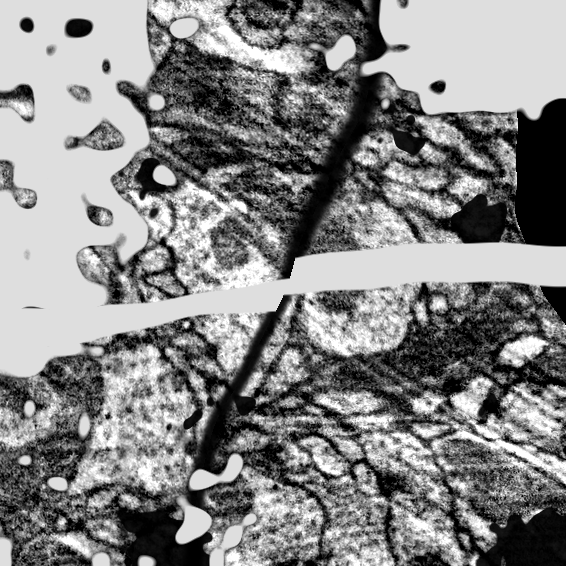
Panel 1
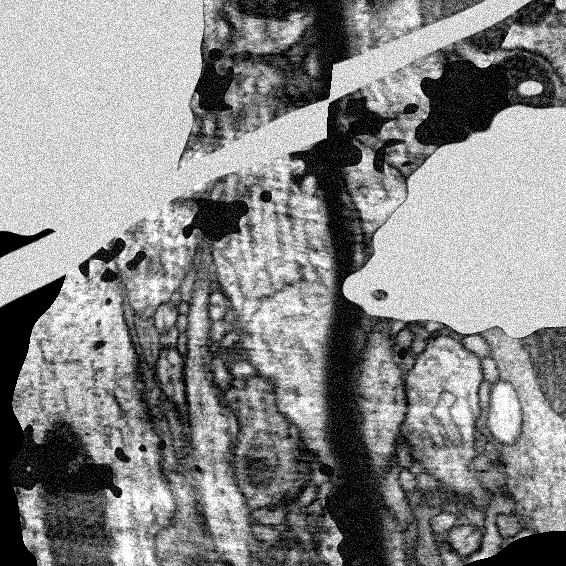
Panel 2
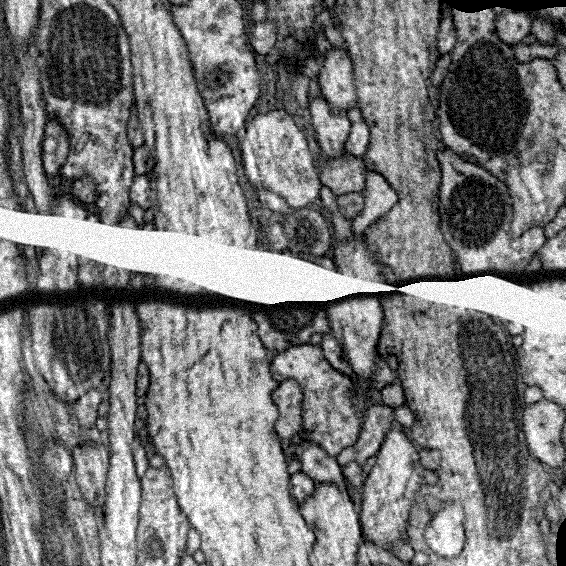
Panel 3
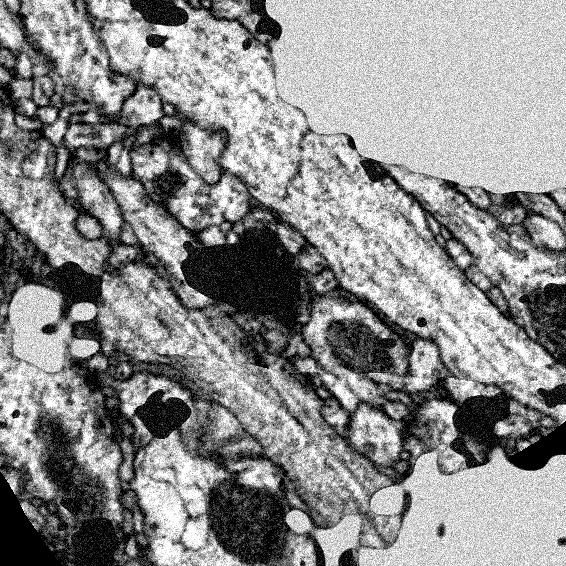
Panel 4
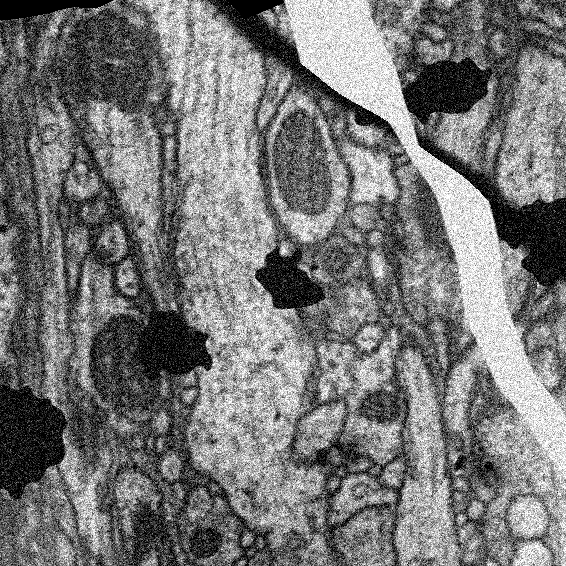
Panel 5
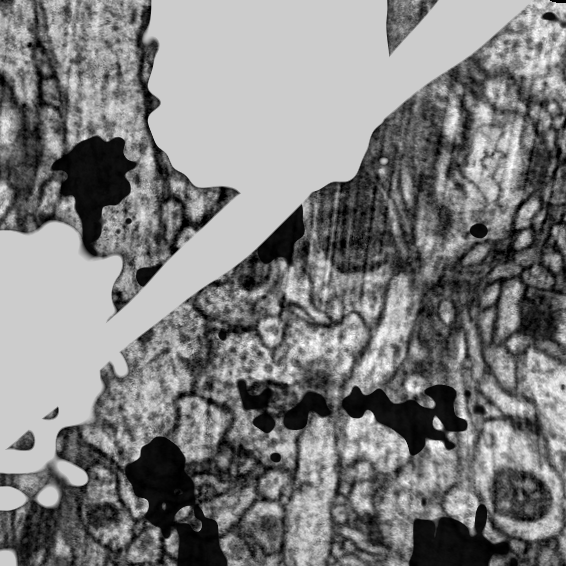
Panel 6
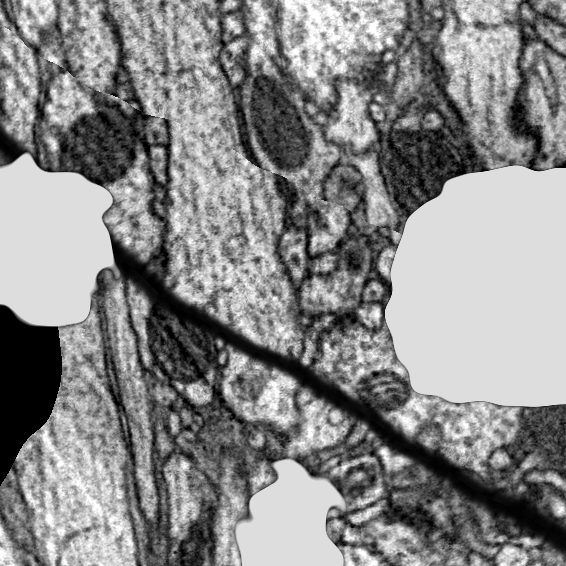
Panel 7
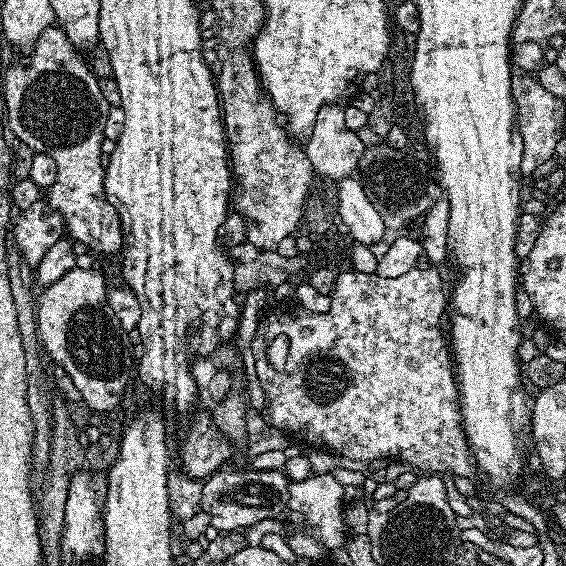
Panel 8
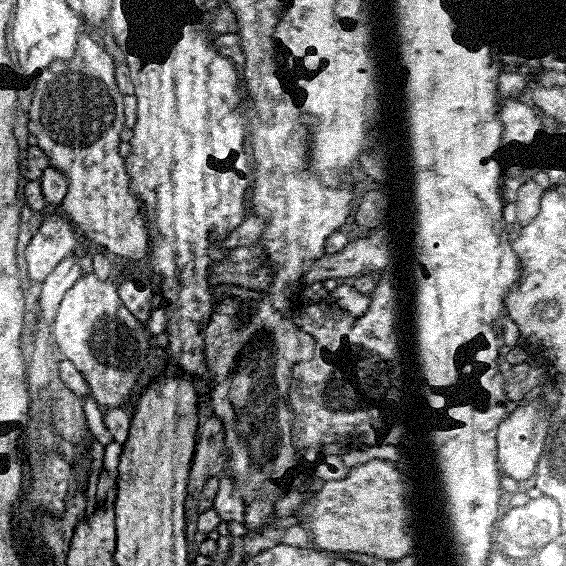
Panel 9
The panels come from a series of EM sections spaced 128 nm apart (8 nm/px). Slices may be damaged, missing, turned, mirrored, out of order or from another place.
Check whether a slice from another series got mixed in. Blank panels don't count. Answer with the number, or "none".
1

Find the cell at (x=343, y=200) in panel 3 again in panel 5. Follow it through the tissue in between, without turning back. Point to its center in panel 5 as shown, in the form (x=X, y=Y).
(x=365, y=218)

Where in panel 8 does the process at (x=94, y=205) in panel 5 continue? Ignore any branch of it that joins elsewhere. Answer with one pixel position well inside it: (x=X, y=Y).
(x=26, y=193)

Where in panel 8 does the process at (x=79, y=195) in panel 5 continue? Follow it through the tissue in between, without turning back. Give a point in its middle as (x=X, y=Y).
(x=43, y=174)

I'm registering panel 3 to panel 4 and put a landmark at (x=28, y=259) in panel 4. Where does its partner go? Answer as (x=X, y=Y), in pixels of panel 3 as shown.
(x=487, y=426)

